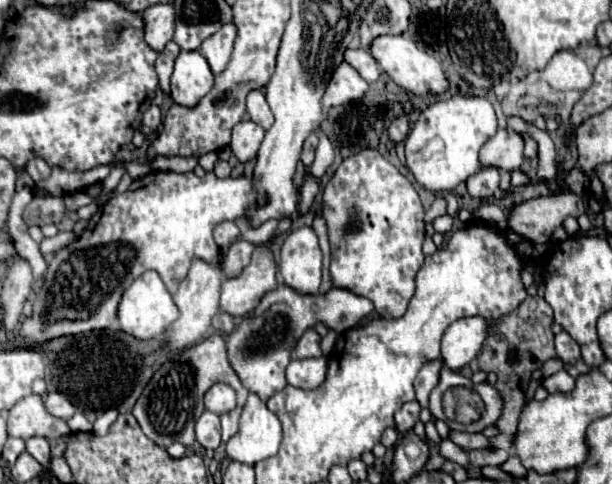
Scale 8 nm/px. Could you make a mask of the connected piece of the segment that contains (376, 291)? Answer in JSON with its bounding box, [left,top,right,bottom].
[322,149,424,319]

